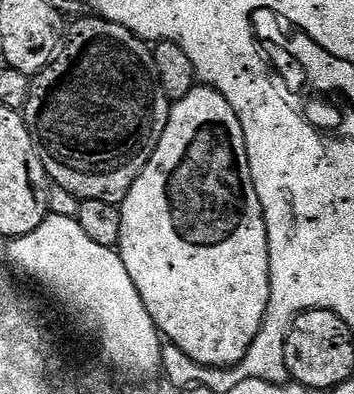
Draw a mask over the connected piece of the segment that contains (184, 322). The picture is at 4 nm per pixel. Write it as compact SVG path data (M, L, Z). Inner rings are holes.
M195 87L183 99L172 102L167 119L167 127L163 131L163 139L159 139L159 147L151 155L147 167L135 179L131 191L125 196L120 206L123 219L123 231L119 252L123 259L123 267L127 267L127 275L131 275L131 283L135 283L135 291L143 299L143 307L151 315L155 327L168 344L179 347L197 365L210 365L213 369L230 369L238 365L247 355L247 347L255 343L255 335L259 335L259 327L263 327L263 315L267 315L267 303L271 295L271 275L269 274L269 244L267 243L267 227L263 207L259 203L259 195L255 195L255 183L251 183L251 167L247 163L247 143L243 139L243 127L239 123L239 115L219 95L217 89Z

